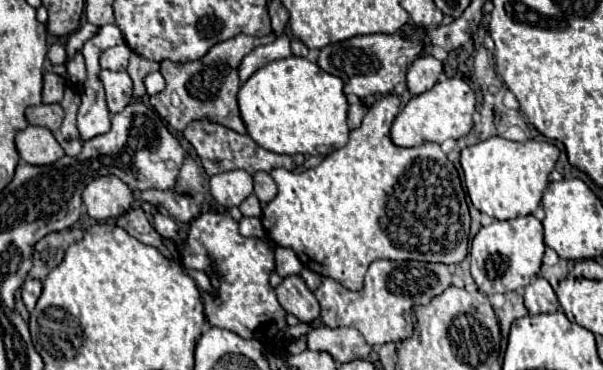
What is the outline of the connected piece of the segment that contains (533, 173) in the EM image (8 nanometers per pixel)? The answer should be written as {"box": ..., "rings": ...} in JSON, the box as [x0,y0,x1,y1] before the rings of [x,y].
{"box":[461,137,559,219],"rings":[[[491,137],[477,145],[465,147],[461,151],[461,167],[465,173],[465,187],[471,203],[475,209],[495,219],[515,219],[519,215],[535,213],[557,157],[559,149],[553,143],[533,139],[515,143],[503,137]]]}

